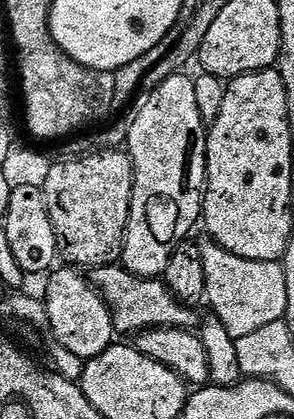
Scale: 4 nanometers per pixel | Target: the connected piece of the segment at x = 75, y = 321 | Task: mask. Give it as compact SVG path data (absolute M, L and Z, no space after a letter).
M57 268L47 278L48 286L42 293L42 300L49 317L47 328L52 331L56 343L66 347L71 354L80 356L86 362L92 357L102 355L102 351L106 351L109 345L113 344L112 316L103 297L96 292L91 280L85 274L84 277L80 274L83 272L79 268L63 268Z

